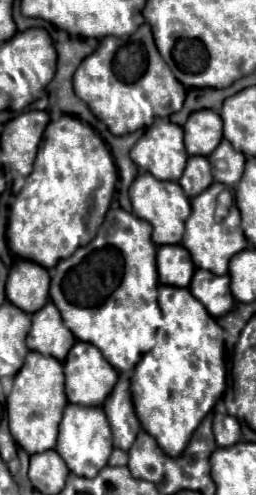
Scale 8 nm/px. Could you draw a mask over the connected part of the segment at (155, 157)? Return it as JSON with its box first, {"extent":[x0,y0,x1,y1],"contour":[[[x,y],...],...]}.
{"extent":[131,118,189,182],"contour":[[[157,118],[131,148],[131,156],[141,170],[151,172],[157,180],[177,182],[189,158],[181,126],[167,118]]]}

